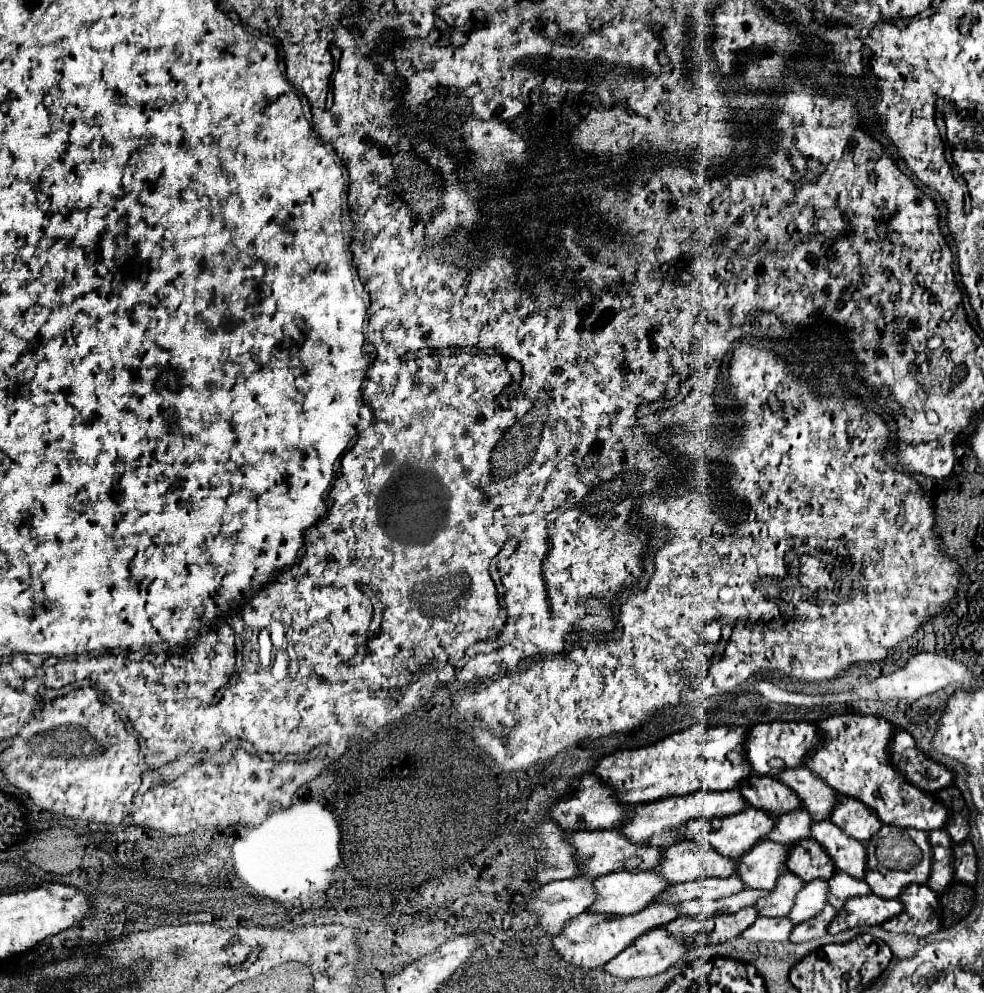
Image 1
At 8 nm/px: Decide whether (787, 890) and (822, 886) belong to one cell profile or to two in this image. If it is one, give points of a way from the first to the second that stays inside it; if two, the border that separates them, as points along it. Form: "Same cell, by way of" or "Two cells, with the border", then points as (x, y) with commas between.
Two cells, with the border (788, 916), (792, 912), (792, 907), (794, 907), (795, 905), (796, 895), (798, 895), (798, 893), (804, 888), (805, 882)

